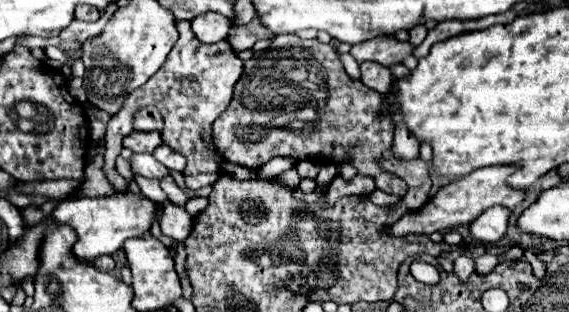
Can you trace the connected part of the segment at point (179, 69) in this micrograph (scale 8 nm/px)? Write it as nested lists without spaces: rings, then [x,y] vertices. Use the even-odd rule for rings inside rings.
[[[177,22],[177,30],[179,30],[179,40],[169,52],[163,68],[159,68],[159,72],[155,72],[155,76],[151,76],[151,80],[147,80],[143,88],[137,88],[135,92],[131,92],[131,96],[127,96],[127,100],[123,102],[123,108],[111,118],[107,126],[103,172],[115,192],[129,190],[129,182],[117,172],[115,162],[123,148],[125,134],[133,130],[133,112],[149,104],[159,108],[159,112],[163,114],[165,144],[187,158],[187,168],[183,176],[189,188],[197,190],[203,186],[211,186],[221,174],[223,158],[213,144],[211,126],[227,110],[233,98],[233,86],[241,78],[243,60],[231,50],[227,40],[221,40],[217,44],[199,42],[195,34],[191,32],[189,22]]]

